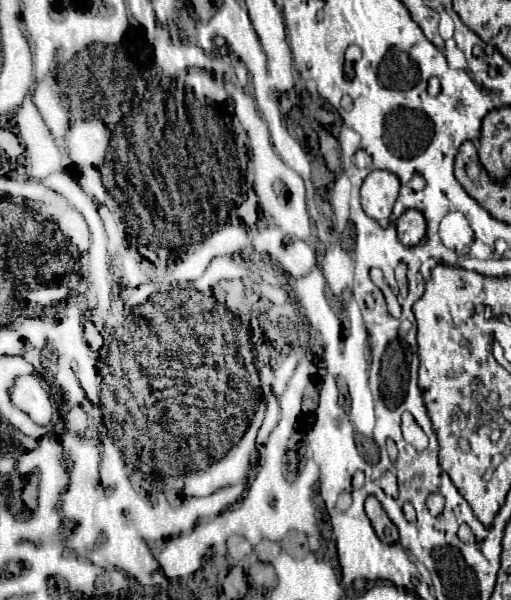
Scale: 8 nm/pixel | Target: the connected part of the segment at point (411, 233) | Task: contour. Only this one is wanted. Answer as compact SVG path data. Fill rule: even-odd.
M409 209L405 211L397 221L395 221L395 229L399 233L399 241L407 247L415 247L419 245L419 241L425 237L427 225L425 225L425 217L423 213Z

